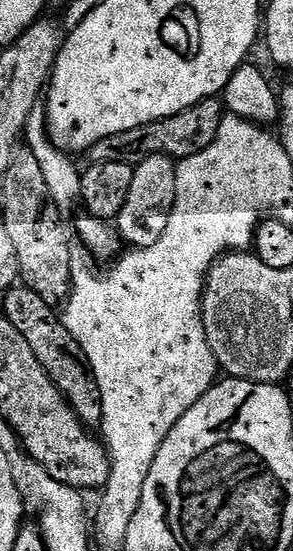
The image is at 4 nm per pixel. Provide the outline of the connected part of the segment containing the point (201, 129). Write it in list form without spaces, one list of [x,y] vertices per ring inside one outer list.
[[[221,100],[201,101],[171,117],[153,121],[144,127],[136,127],[132,131],[124,131],[120,135],[112,135],[108,139],[100,139],[100,143],[88,150],[88,157],[91,162],[124,163],[132,166],[161,153],[175,159],[191,157],[204,151],[212,143],[212,139],[216,139],[223,119],[224,105]]]

